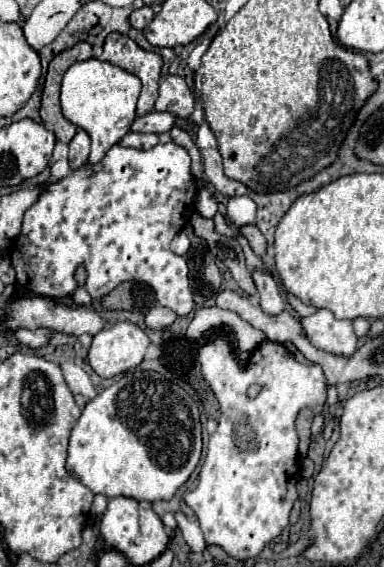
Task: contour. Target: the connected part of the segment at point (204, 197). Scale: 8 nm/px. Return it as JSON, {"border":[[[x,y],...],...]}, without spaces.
{"border":[[[201,187],[199,193],[197,193],[197,211],[203,215],[203,217],[213,217],[217,213],[217,201],[215,197],[209,193],[207,187]]]}

